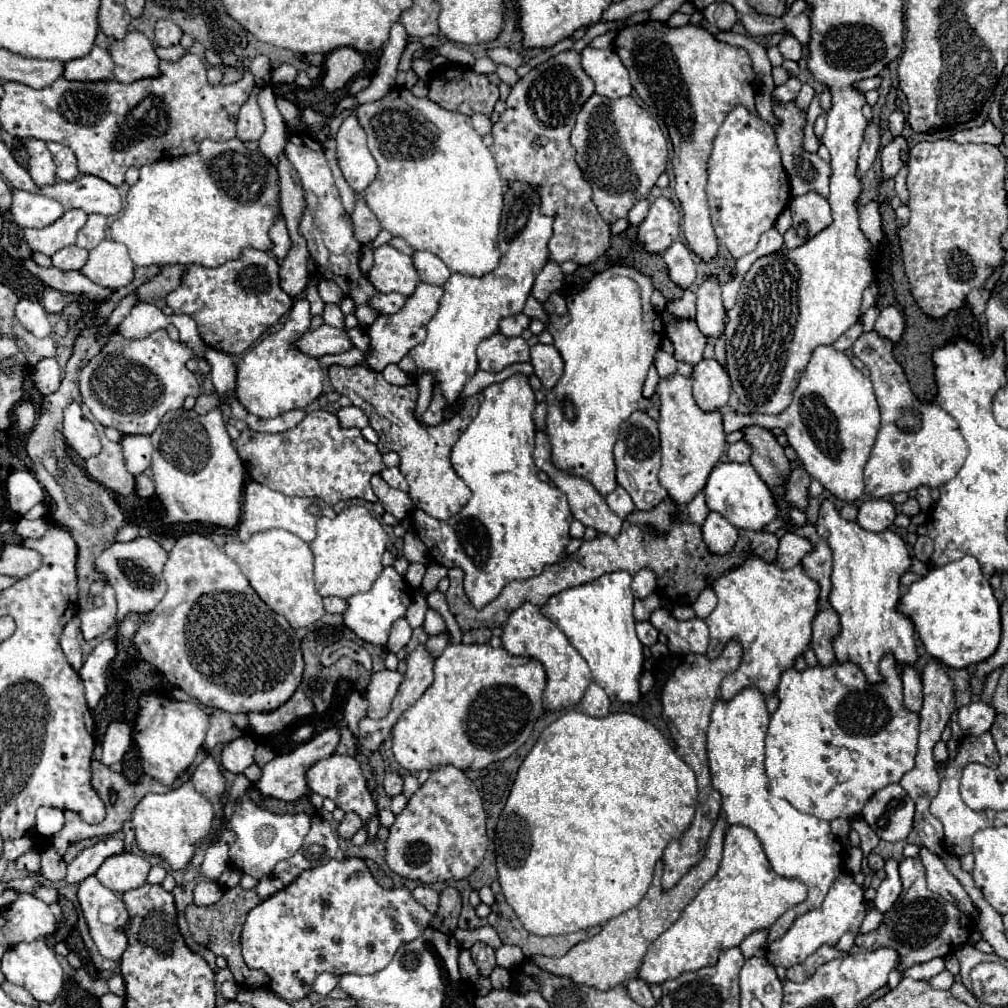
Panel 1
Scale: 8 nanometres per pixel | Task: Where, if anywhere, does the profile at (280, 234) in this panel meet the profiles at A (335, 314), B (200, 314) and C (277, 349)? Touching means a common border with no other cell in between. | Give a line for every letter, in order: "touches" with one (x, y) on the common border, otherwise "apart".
A: apart
B: touches (274, 255)
C: apart

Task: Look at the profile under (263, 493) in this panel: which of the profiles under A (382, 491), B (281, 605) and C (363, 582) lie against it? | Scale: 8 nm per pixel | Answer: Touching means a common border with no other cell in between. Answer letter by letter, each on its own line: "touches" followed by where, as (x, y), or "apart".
A: apart
B: touches (277, 528)
C: touches (316, 523)

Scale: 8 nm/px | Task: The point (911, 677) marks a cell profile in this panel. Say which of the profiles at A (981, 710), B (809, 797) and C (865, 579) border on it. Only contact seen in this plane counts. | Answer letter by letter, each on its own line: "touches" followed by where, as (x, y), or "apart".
A: apart
B: touches (903, 696)
C: touches (906, 666)

